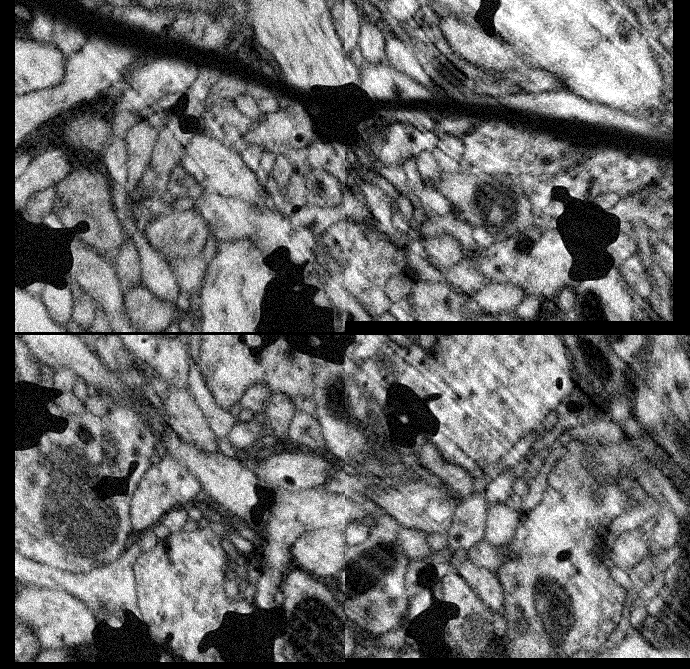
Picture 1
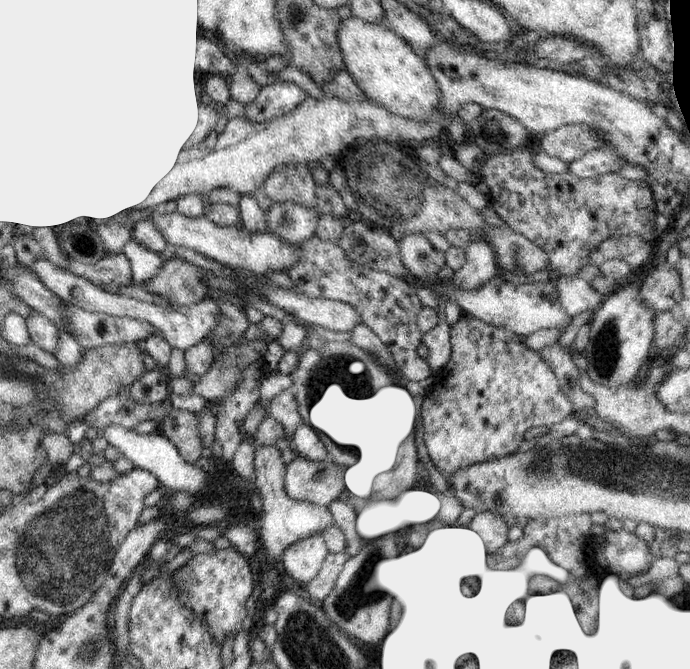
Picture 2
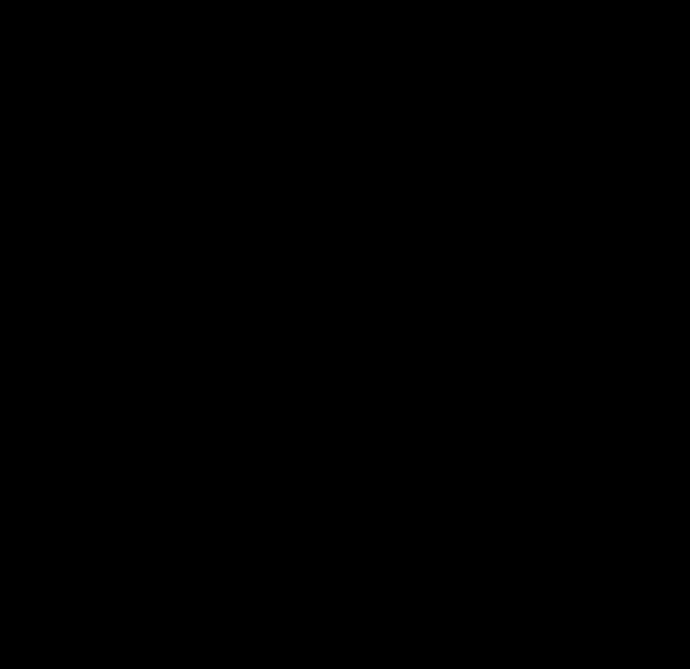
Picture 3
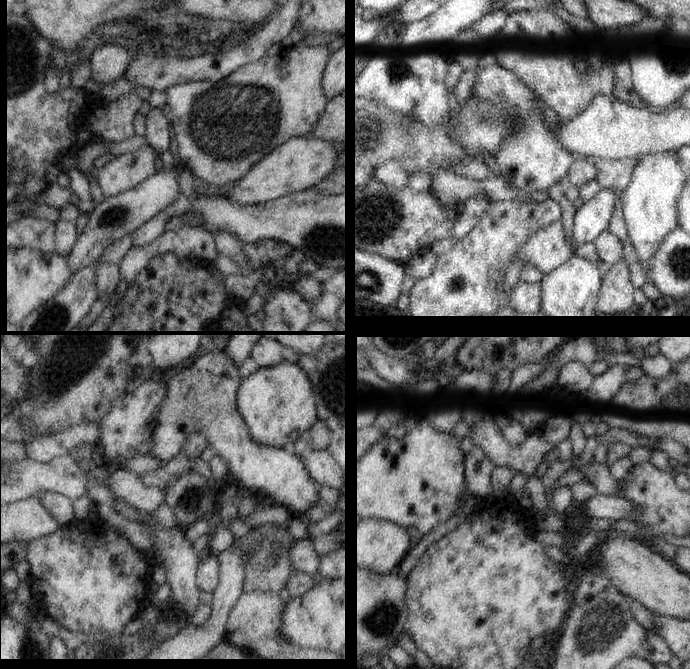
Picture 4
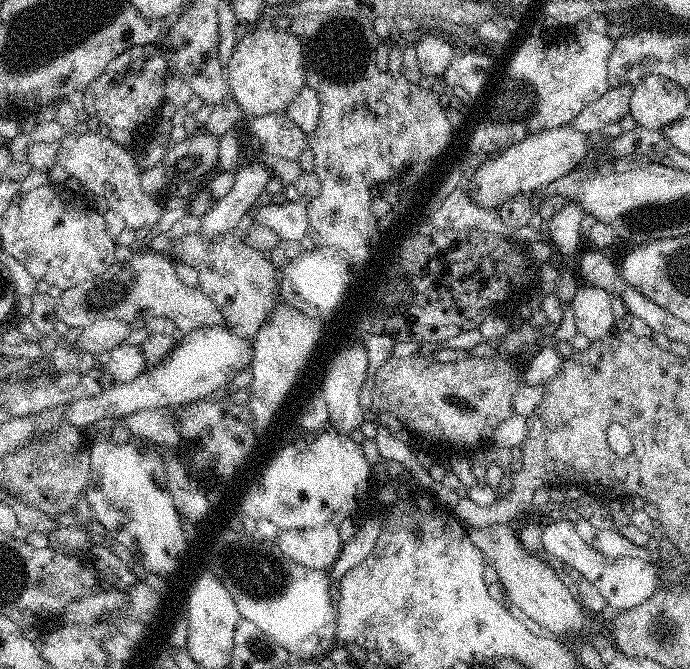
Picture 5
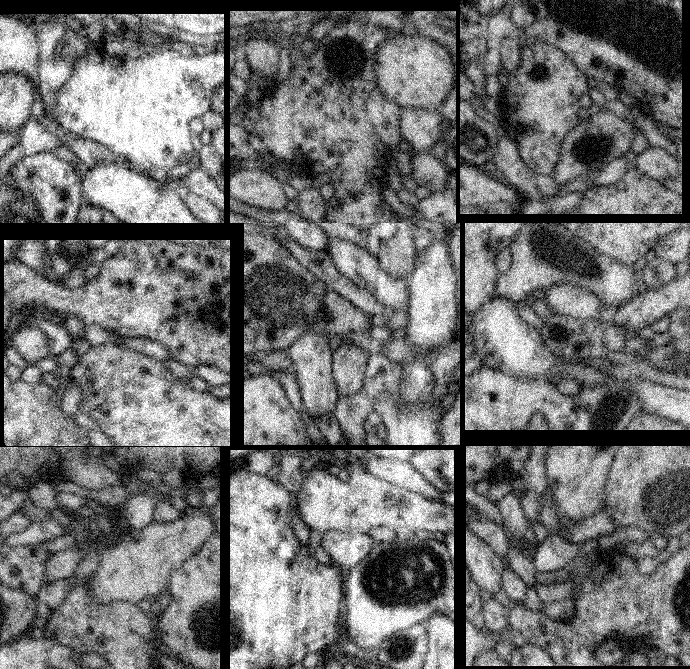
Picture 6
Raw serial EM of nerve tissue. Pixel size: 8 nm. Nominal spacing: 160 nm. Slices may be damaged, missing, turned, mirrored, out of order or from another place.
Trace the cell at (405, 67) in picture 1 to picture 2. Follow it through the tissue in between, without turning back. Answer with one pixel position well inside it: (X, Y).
(398, 19)

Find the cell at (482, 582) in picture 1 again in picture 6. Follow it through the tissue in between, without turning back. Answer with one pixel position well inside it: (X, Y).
(484, 567)

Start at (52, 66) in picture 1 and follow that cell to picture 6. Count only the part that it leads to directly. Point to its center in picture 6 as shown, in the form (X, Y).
(146, 205)

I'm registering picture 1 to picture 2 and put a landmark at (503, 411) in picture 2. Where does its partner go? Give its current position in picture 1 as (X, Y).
(511, 381)

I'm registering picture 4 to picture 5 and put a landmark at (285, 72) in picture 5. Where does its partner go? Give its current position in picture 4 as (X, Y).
(304, 396)

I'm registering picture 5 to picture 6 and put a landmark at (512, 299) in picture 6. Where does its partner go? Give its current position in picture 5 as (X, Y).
(186, 324)

